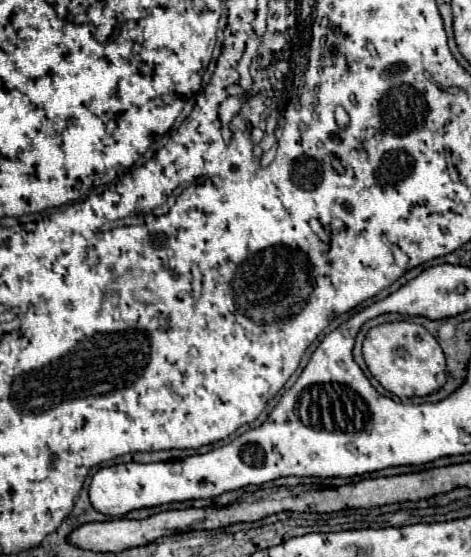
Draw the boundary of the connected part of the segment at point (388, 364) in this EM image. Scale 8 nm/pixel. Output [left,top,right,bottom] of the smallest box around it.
[362,321,446,397]

